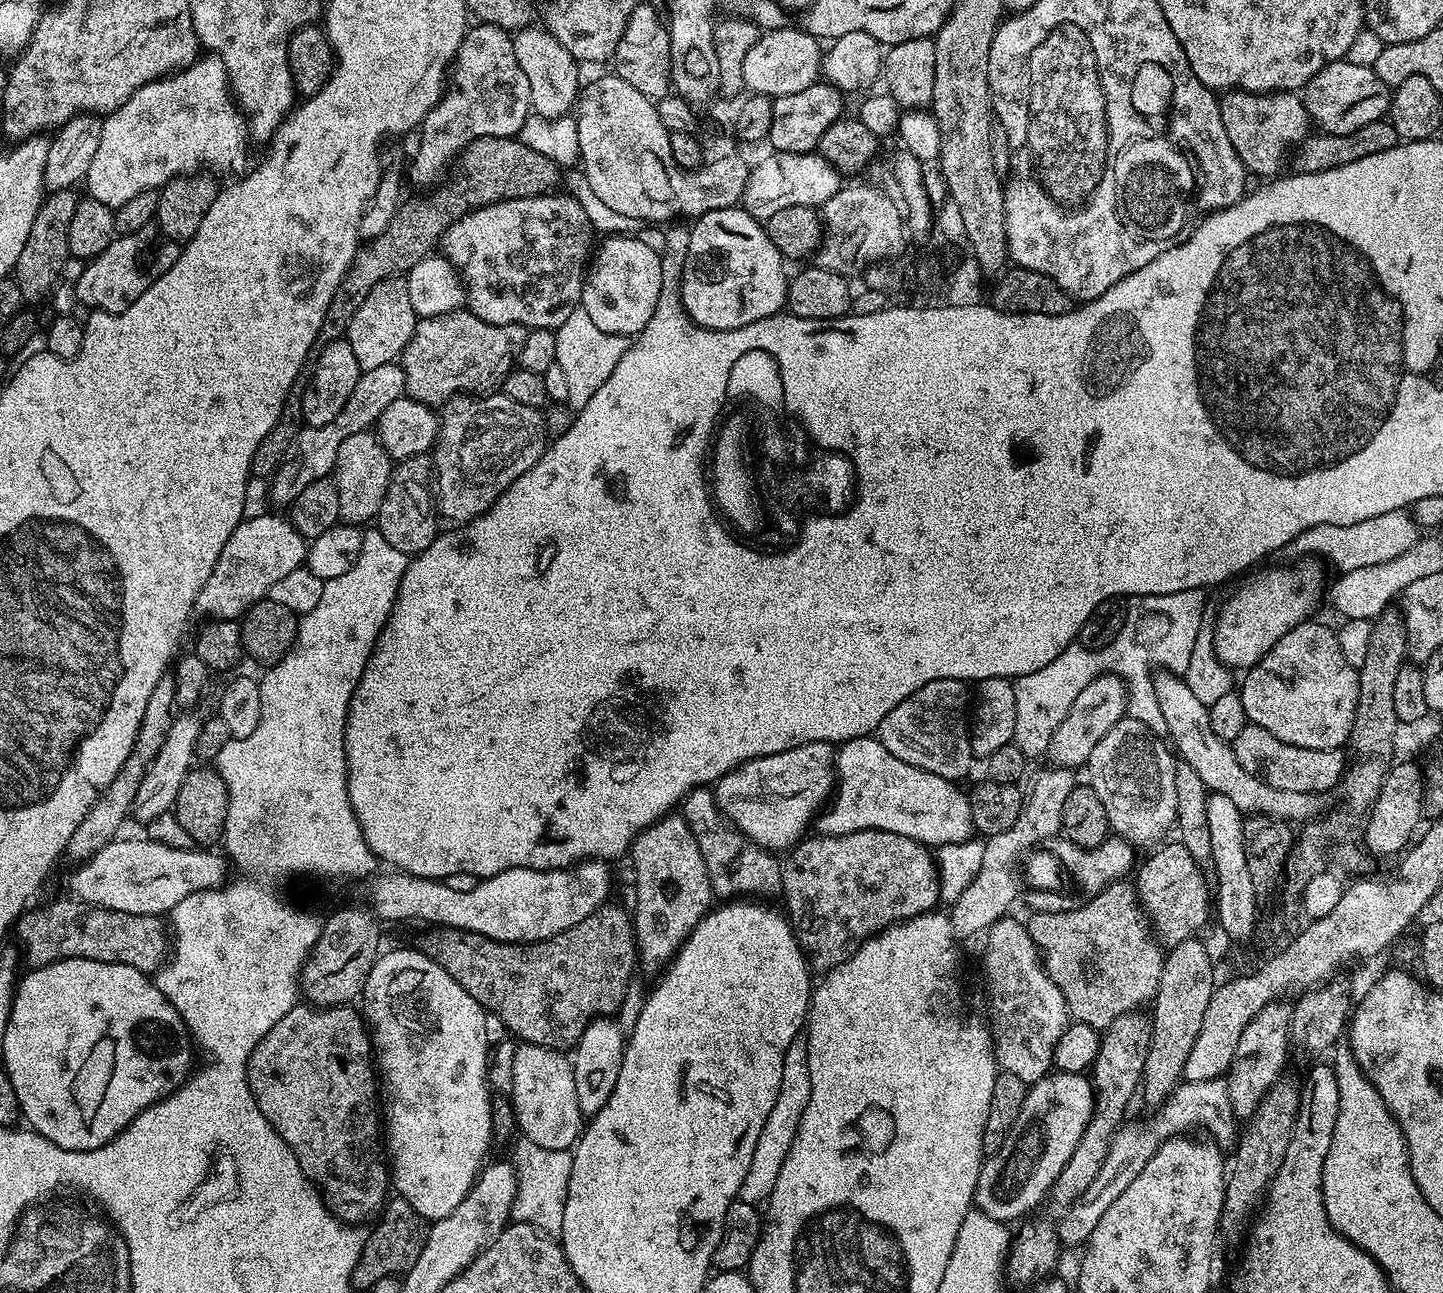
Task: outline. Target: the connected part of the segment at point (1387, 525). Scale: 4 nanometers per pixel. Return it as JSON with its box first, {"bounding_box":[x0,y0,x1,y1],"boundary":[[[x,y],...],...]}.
{"bounding_box":[1282,511,1418,573],"boundary":[[[1407,511],[1387,512],[1366,522],[1354,522],[1354,526],[1330,526],[1319,524],[1308,528],[1298,538],[1294,538],[1282,550],[1283,555],[1308,556],[1313,552],[1324,560],[1329,560],[1341,573],[1368,566],[1368,560],[1384,563],[1407,551],[1418,540],[1418,527]]]}

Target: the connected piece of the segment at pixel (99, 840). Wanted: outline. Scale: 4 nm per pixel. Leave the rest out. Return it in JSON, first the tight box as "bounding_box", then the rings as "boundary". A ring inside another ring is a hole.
{"bounding_box":[67,674,176,862],"boundary":[[[165,674],[158,682],[158,686],[154,686],[154,694],[150,694],[150,702],[146,702],[146,714],[142,714],[142,722],[138,726],[138,734],[132,752],[126,758],[122,770],[118,770],[114,782],[110,782],[104,795],[86,814],[86,818],[82,818],[78,830],[74,830],[74,834],[70,838],[67,855],[73,856],[73,861],[83,862],[100,850],[102,846],[117,839],[119,832],[116,831],[123,826],[124,819],[129,819],[132,803],[138,794],[138,786],[142,782],[146,770],[152,765],[152,760],[158,754],[158,750],[162,750],[162,742],[166,742],[166,730],[170,730],[172,725],[176,703],[175,688],[176,683],[168,674]]]}

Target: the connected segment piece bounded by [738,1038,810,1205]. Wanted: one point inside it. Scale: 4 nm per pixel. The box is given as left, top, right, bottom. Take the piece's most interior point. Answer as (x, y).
(777, 1136)

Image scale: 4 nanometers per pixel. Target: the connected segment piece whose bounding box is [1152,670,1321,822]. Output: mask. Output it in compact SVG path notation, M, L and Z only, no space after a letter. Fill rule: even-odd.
M1160 670L1153 675L1155 693L1158 694L1158 707L1162 710L1162 719L1166 722L1167 739L1175 755L1185 764L1189 764L1198 778L1208 787L1209 793L1217 792L1229 797L1243 814L1272 816L1285 822L1311 822L1321 815L1321 797L1314 792L1298 790L1278 790L1250 774L1238 762L1233 745L1218 738L1210 730L1208 706L1198 701L1177 673Z

